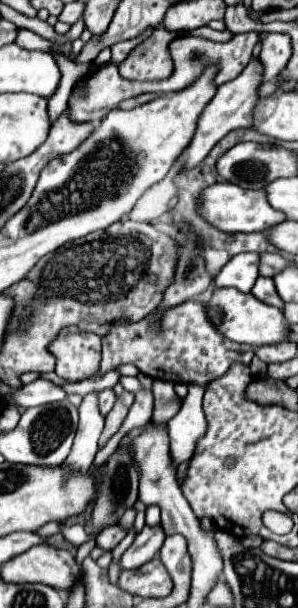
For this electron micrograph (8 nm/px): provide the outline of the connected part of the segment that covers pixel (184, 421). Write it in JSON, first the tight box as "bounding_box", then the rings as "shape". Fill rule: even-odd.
{"bounding_box":[168,386,206,460],"shape":[[[188,386],[188,396],[182,402],[180,412],[168,420],[168,434],[172,442],[182,442],[182,460],[190,460],[196,450],[196,442],[206,434],[206,418],[202,408],[205,388]]]}

